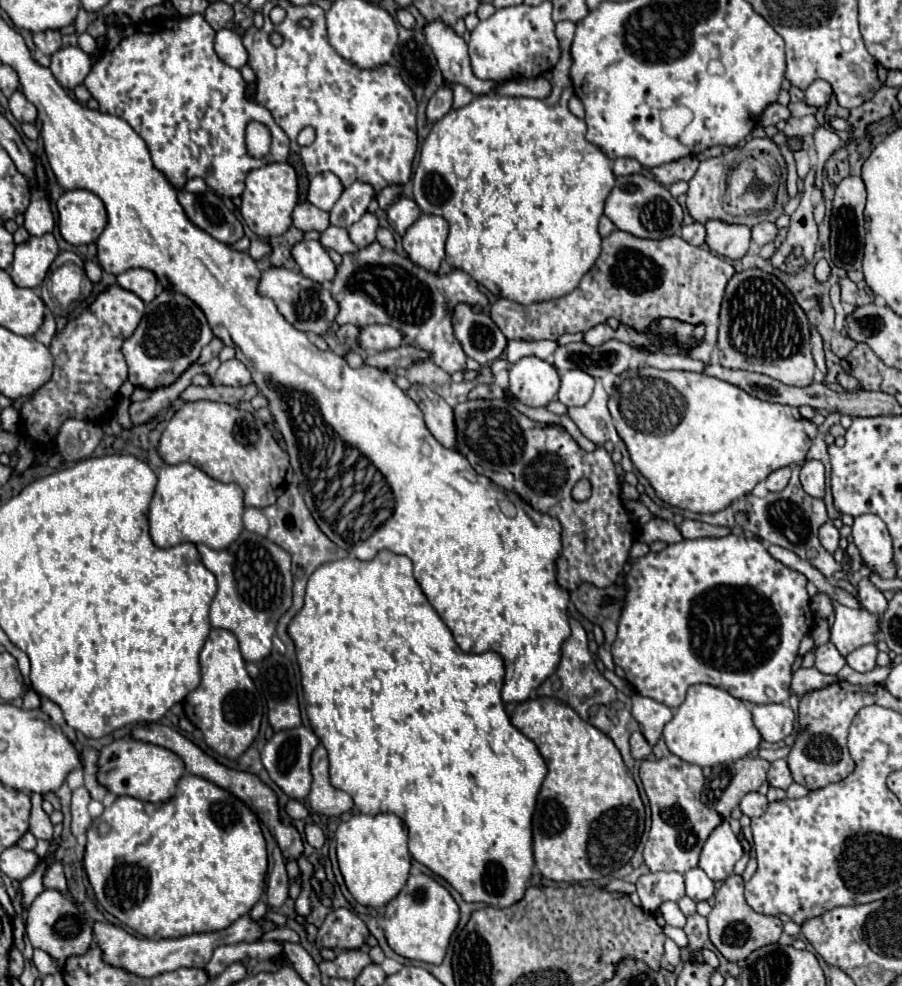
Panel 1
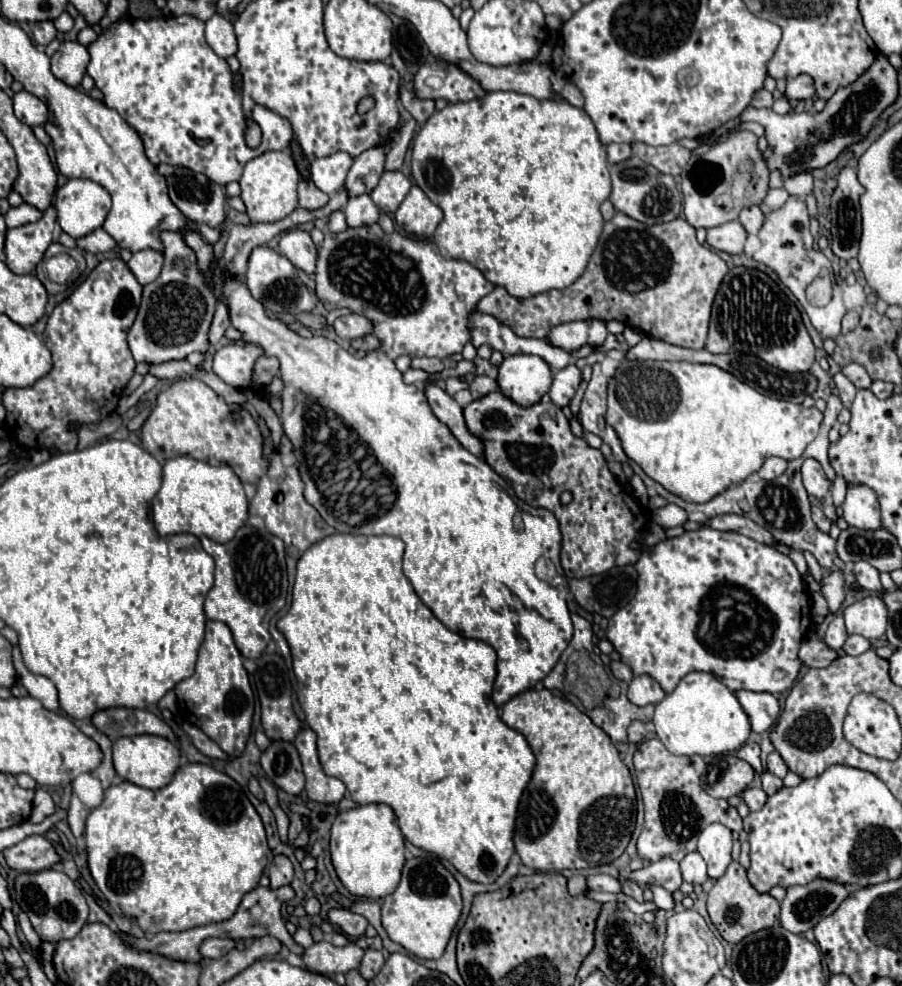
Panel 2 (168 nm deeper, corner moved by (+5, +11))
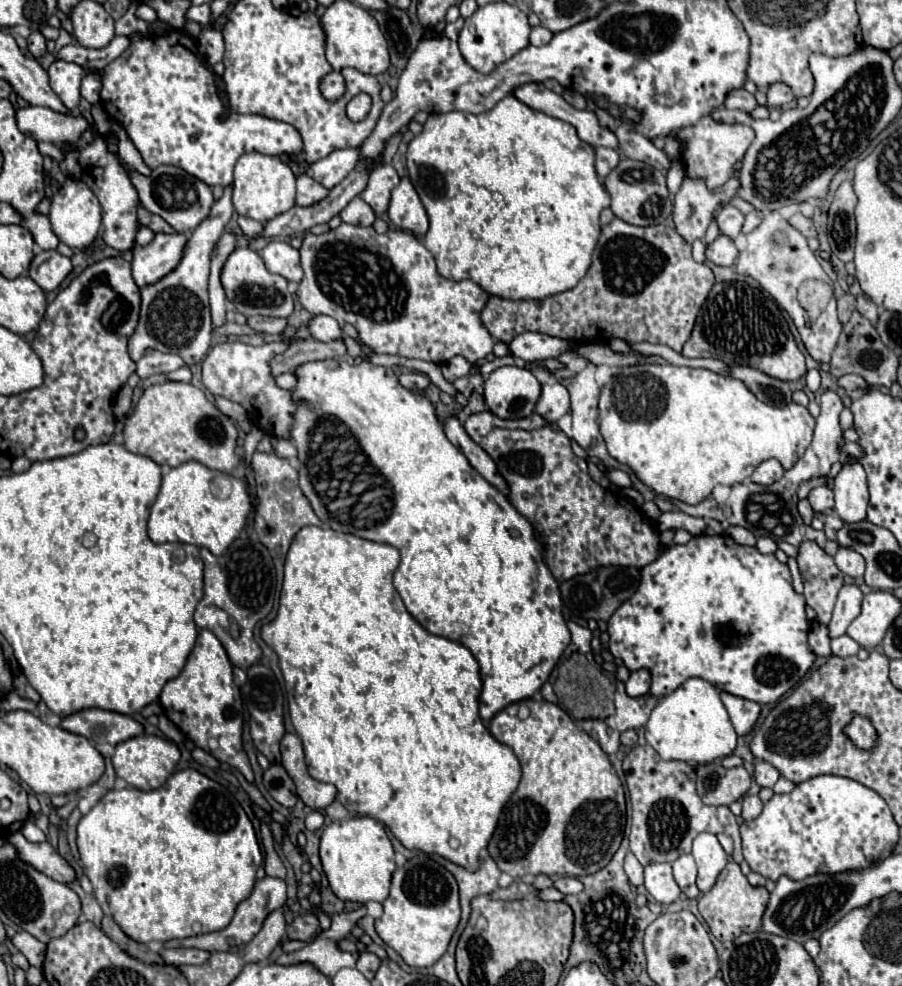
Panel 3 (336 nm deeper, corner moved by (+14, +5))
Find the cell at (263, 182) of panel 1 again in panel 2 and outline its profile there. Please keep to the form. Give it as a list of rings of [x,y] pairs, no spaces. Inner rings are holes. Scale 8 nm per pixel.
[[[267,151],[245,165],[241,185],[241,199],[247,207],[247,215],[251,221],[279,221],[287,217],[297,207],[297,183],[299,171],[295,161],[285,151]]]

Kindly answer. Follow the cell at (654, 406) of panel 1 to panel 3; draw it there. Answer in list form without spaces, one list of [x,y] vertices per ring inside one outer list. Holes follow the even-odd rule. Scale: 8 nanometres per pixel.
[[[640,363],[622,367],[600,393],[600,433],[608,453],[628,465],[636,477],[652,487],[658,495],[698,505],[716,485],[742,483],[766,459],[778,459],[784,469],[790,469],[804,455],[812,441],[814,417],[806,407],[788,403],[774,407],[758,401],[742,381],[718,375],[708,369]]]

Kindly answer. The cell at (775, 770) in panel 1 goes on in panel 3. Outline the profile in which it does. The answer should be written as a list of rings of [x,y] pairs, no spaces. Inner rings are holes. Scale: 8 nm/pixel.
[[[758,761],[756,763],[756,771],[754,771],[754,779],[760,787],[774,787],[774,783],[778,781],[780,773],[778,769],[774,769],[770,763],[766,761]]]

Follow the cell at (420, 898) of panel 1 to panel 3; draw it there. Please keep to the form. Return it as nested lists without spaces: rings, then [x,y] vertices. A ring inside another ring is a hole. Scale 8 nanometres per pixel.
[[[414,855],[406,861],[406,865],[396,867],[392,875],[392,887],[388,899],[384,901],[384,913],[376,919],[376,933],[408,965],[430,967],[448,949],[458,921],[458,885],[452,873],[438,865],[438,861],[430,855]]]

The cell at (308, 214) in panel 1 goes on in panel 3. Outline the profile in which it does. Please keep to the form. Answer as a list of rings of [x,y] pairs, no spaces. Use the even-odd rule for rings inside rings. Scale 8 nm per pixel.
[[[300,175],[296,185],[296,205],[298,207],[310,207],[318,201],[322,201],[328,195],[328,189],[316,183],[310,175]]]

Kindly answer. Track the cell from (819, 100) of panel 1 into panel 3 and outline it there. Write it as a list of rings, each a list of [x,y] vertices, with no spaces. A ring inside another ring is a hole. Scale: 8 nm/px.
[[[782,83],[770,85],[766,95],[768,95],[768,103],[774,105],[774,107],[784,107],[784,105],[788,105],[794,99],[794,95],[790,93],[790,87],[782,85]]]

